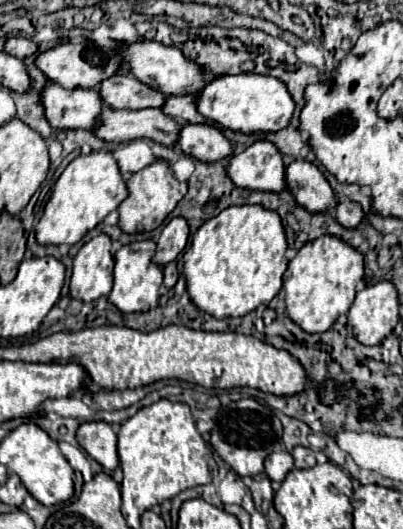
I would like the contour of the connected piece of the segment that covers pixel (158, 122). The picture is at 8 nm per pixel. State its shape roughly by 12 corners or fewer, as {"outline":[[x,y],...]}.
{"outline":[[105,108],[95,136],[175,146],[183,124],[159,108]]}

